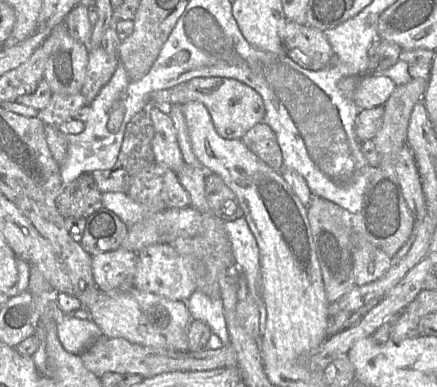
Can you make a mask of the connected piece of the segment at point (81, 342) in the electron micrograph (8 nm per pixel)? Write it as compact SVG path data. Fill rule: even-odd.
M58 304L53 306L57 322L58 337L64 349L72 354L81 355L103 333L90 319L78 319L64 313Z

